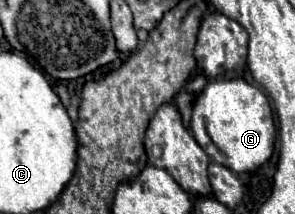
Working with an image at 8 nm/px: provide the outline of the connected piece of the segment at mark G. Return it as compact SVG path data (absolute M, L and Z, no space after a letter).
M244 79L210 81L194 103L194 115L202 117L204 131L224 155L224 167L244 173L254 171L272 157L274 151L274 117L268 97Z

